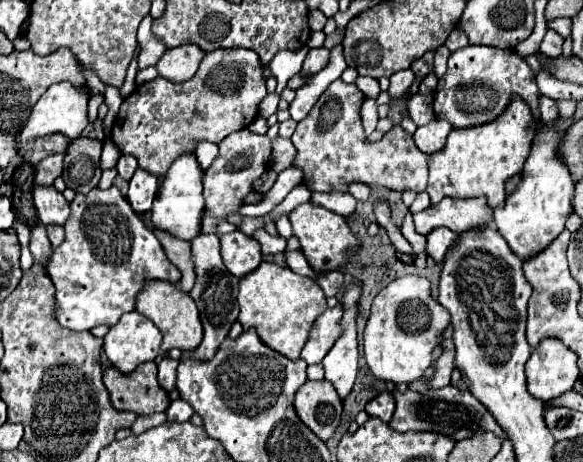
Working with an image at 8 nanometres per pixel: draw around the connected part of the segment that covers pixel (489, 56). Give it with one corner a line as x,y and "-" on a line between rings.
467,45
451,53
447,73
437,83
433,101
435,117
449,121
453,127
481,125
495,119
507,107
511,93
525,99
531,105
533,115
539,119
539,89
535,83
535,75
527,67
525,59
521,59
515,51
509,49
487,49
485,45

